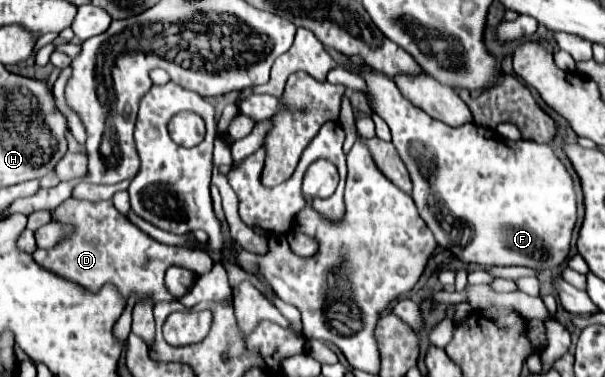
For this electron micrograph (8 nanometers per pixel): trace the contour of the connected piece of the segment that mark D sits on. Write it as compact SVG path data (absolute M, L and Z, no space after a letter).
M68 198L58 210L52 210L56 222L72 224L76 230L74 234L58 244L54 250L36 250L32 256L40 266L46 266L50 272L70 278L72 282L78 282L90 290L98 290L106 282L112 282L118 286L124 298L130 296L132 290L136 290L138 300L148 294L154 298L154 302L177 300L172 296L164 284L164 275L170 266L184 266L190 270L196 270L198 276L212 270L214 262L212 258L201 250L188 250L182 246L166 246L160 242L154 242L152 238L146 238L142 230L138 230L126 216L122 216L112 200L106 202L86 202L86 200L74 200Z

